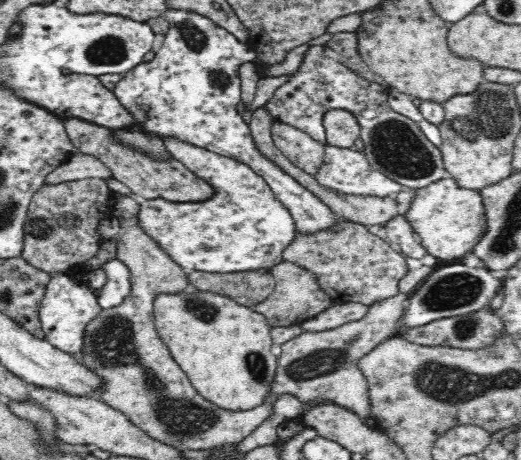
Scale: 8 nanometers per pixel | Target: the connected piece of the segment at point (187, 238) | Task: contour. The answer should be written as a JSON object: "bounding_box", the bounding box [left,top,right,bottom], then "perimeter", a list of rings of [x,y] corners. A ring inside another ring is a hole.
{"bounding_box":[138,137,297,273],"perimeter":[[[176,137],[162,138],[166,149],[172,157],[182,162],[196,176],[213,186],[215,195],[202,202],[175,203],[162,200],[138,199],[140,204],[139,225],[154,238],[170,258],[188,271],[218,273],[241,272],[260,268],[273,268],[284,261],[286,247],[294,241],[297,233],[294,219],[286,206],[272,194],[266,184],[253,169],[241,161],[224,157],[208,149],[199,148]]]}

